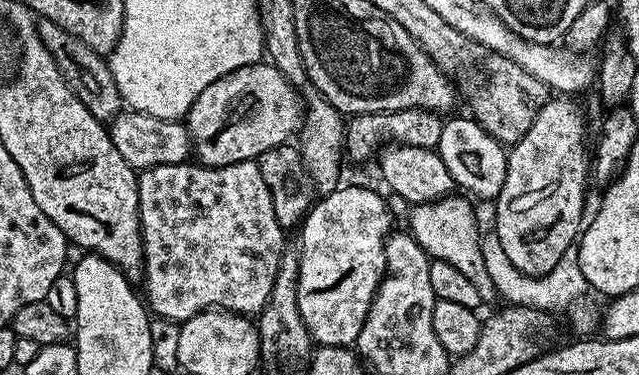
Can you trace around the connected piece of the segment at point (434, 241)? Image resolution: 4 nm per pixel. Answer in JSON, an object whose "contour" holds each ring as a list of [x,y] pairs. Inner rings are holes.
{"contour":[[[450,195],[442,197],[440,201],[431,201],[428,205],[414,205],[408,211],[409,226],[408,232],[412,238],[418,242],[428,253],[429,257],[435,261],[451,263],[471,283],[475,283],[475,288],[479,290],[482,302],[496,302],[498,300],[495,283],[491,283],[491,275],[487,275],[487,263],[483,259],[481,243],[483,233],[477,230],[477,217],[473,214],[472,200],[461,195]],[[469,200],[469,201],[464,201]]]}

